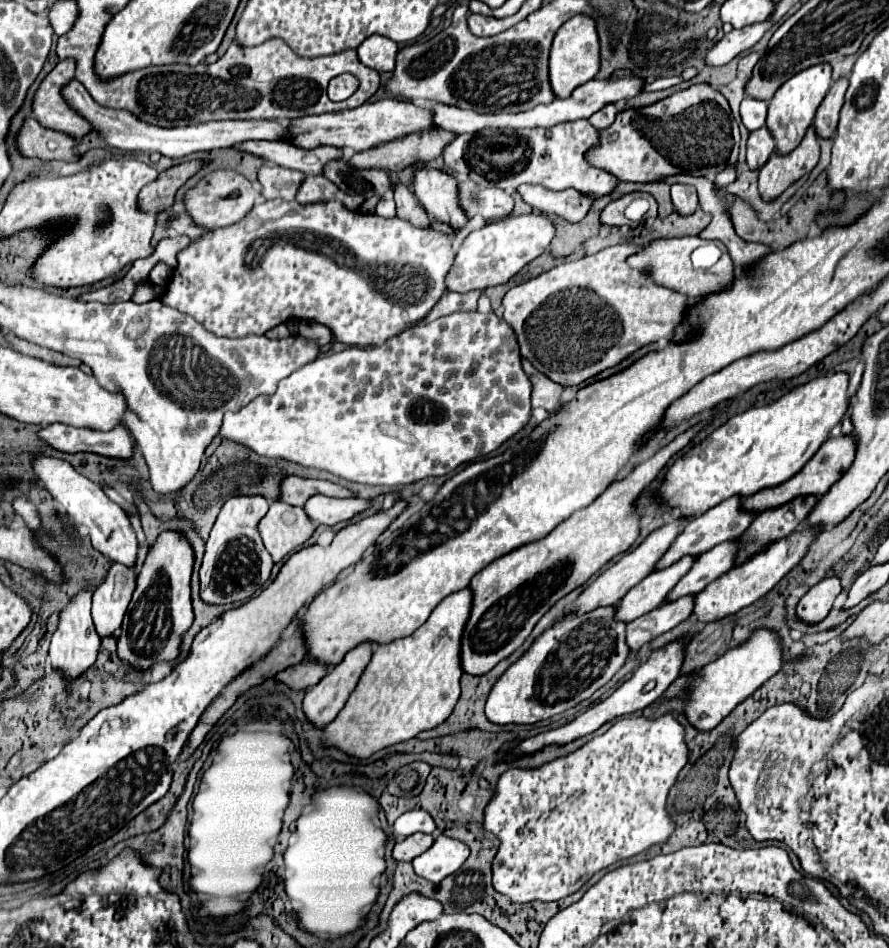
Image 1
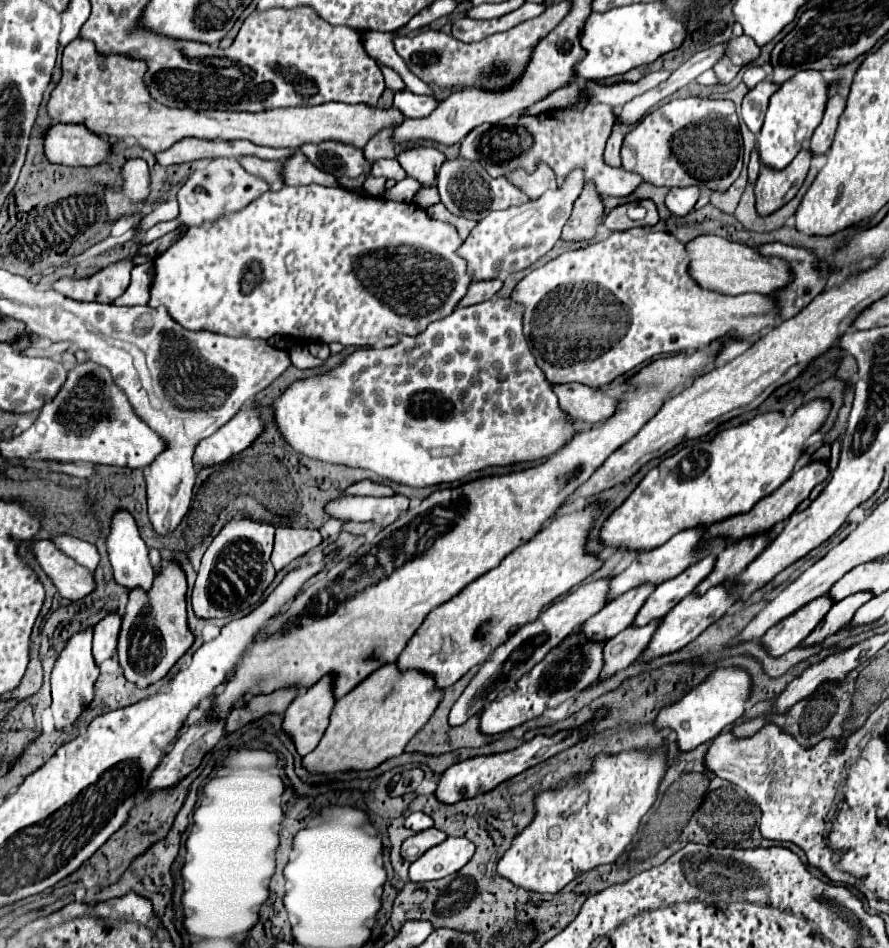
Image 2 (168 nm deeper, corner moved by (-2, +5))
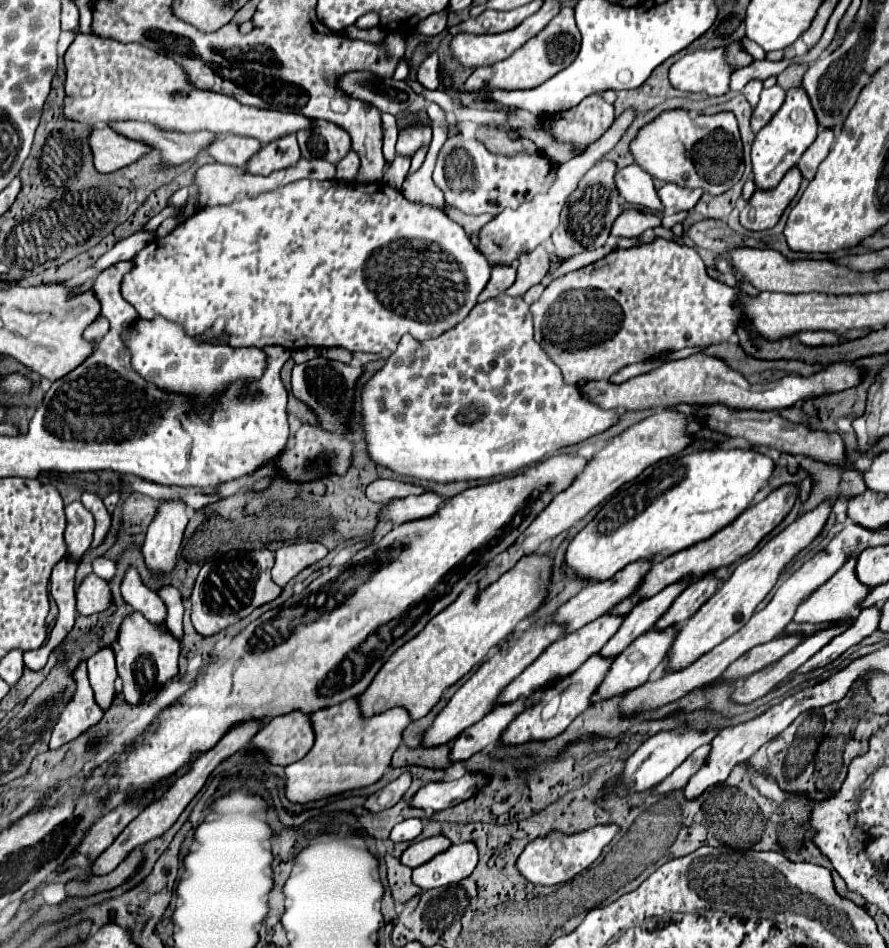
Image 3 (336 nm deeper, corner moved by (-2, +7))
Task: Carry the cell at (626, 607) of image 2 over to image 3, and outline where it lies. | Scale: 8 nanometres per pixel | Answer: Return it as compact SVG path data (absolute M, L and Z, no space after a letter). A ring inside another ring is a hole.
M604 614L604 616L600 616L600 618L596 618L594 622L590 622L590 624L586 624L584 628L580 628L580 630L576 630L574 634L568 634L568 636L564 636L564 638L560 638L560 640L556 640L554 644L550 644L544 652L542 652L542 656L538 656L520 676L516 676L516 680L512 680L510 684L508 684L508 688L504 688L504 692L500 692L500 696L496 698L496 706L500 706L500 704L512 704L512 702L516 702L520 696L522 698L530 698L536 690L540 690L540 688L544 688L546 684L552 684L552 680L558 680L558 678L566 678L566 676L570 676L574 670L578 670L592 654L598 654L600 650L602 650L602 646L616 634L616 630L620 628L620 624L622 624L622 616L608 616L608 614Z

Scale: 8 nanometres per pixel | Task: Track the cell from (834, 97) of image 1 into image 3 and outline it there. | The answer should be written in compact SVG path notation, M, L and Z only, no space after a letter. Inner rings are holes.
M818 132L818 138L814 140L814 144L802 154L798 168L806 180L814 178L820 162L828 156L832 142L834 142L834 132Z

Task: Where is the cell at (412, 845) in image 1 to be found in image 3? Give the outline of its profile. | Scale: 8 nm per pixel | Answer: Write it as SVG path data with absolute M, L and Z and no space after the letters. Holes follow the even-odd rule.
M432 836L432 838L426 838L422 842L416 842L416 844L410 844L404 854L400 856L400 862L408 868L416 868L416 866L422 866L426 862L430 862L436 854L440 852L446 852L448 846L452 842L446 838L446 836Z

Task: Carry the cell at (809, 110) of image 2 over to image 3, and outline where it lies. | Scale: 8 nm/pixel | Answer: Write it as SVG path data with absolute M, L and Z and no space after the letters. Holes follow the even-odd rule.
M804 88L788 90L788 100L776 112L776 116L756 134L752 144L752 168L754 168L754 184L758 190L772 190L784 178L784 174L794 168L806 148L818 136L818 124L814 120L814 112L808 96L804 96Z

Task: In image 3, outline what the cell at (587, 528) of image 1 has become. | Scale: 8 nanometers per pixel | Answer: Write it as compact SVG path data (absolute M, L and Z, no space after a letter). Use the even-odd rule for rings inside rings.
M532 554L524 556L524 560L520 560L512 572L500 576L496 584L490 584L480 594L476 594L476 582L468 584L468 588L448 608L434 616L418 636L398 648L398 652L384 662L372 684L360 696L356 696L360 714L370 718L386 712L388 708L400 706L408 710L412 720L424 718L440 702L446 688L456 684L476 664L480 664L520 620L528 618L544 602L550 570L550 554Z

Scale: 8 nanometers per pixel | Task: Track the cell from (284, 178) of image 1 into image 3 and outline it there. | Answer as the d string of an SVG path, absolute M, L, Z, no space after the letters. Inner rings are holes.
M216 134L212 144L208 144L206 152L216 162L242 168L252 158L252 152L256 152L256 148L260 148L256 138L236 134Z

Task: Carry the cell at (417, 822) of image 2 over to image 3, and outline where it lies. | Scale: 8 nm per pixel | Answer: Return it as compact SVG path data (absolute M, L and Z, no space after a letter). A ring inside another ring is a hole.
M410 818L410 820L404 820L400 824L396 824L390 832L390 840L392 842L410 842L414 840L418 834L422 832L422 820L418 818Z

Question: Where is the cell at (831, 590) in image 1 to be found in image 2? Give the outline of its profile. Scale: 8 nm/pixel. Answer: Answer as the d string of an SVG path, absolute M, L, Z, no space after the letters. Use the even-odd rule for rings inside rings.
M828 592L820 598L814 598L788 618L782 618L778 624L774 624L764 636L762 644L772 656L782 656L788 650L796 648L824 618L824 614L830 610L832 598L828 598Z

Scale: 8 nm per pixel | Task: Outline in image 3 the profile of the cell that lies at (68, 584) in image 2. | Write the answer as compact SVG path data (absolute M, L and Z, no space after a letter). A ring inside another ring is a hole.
M90 574L82 586L76 592L78 600L78 614L80 616L92 616L98 612L104 612L112 604L112 594L106 580L100 580L96 574Z

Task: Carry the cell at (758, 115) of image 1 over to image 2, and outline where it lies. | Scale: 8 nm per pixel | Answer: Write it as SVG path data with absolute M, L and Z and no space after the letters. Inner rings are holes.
M764 80L758 86L754 86L752 90L748 90L748 94L742 100L742 120L746 122L746 126L758 136L760 128L764 124L764 114L768 108L768 100L770 96L776 92L776 84Z

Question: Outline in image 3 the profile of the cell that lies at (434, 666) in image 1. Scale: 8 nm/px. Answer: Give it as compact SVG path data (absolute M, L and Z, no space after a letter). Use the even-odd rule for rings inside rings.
M352 698L344 704L314 712L310 722L316 736L314 746L302 760L286 766L284 770L284 796L292 804L324 800L378 782L390 766L394 750L402 742L402 730L412 720L408 712L404 712L404 708L392 708L374 718L362 718L358 702L356 698Z

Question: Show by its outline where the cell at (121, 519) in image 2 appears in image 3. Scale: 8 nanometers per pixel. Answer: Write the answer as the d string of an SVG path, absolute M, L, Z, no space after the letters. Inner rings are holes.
M136 568L126 570L126 576L122 580L122 596L148 622L152 622L156 626L166 624L166 606L164 606L162 598L140 582Z

